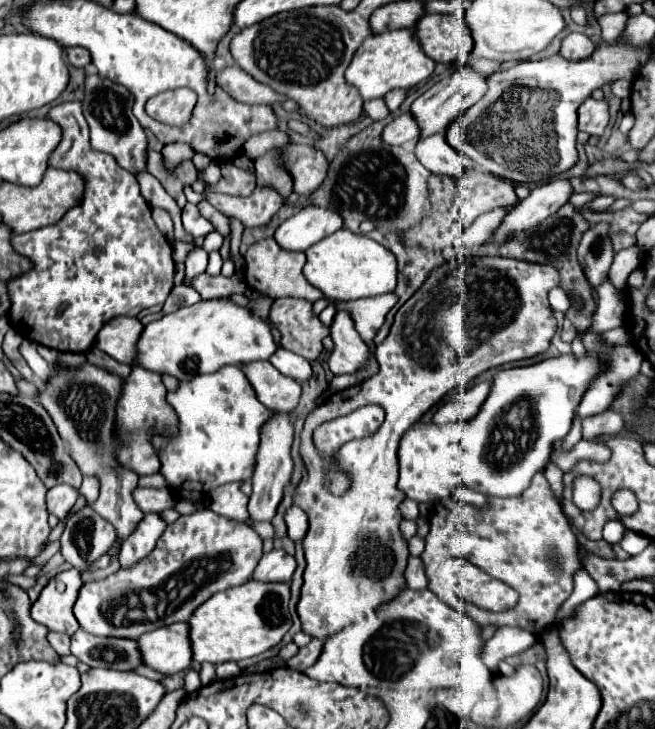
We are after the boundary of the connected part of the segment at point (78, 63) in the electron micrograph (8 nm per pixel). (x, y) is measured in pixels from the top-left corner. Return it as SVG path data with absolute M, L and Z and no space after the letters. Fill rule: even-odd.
M68 47L66 53L68 53L70 65L74 65L74 67L88 67L90 65L90 53L88 51L84 51L80 47Z

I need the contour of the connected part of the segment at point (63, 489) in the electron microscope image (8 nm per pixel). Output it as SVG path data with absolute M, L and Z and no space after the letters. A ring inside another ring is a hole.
M56 485L46 495L46 509L48 509L48 513L56 515L62 521L62 519L68 517L68 513L74 507L76 499L78 499L76 489L72 489L68 485Z

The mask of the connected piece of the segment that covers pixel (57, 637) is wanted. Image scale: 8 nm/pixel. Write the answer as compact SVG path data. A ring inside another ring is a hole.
M48 631L48 643L52 645L52 649L58 653L58 655L68 655L68 647L70 647L70 637L64 635L64 633L54 633L54 631Z

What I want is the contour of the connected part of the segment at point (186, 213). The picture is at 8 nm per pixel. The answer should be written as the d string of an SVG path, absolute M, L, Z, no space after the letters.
M188 203L184 209L182 209L182 225L184 225L184 231L190 233L194 239L196 237L204 237L208 231L214 231L214 225L210 221L206 221L198 207Z

